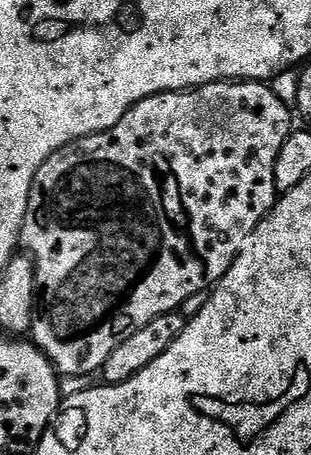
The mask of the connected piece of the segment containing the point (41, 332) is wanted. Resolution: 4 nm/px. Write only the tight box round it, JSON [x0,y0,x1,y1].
[19,82,294,376]

